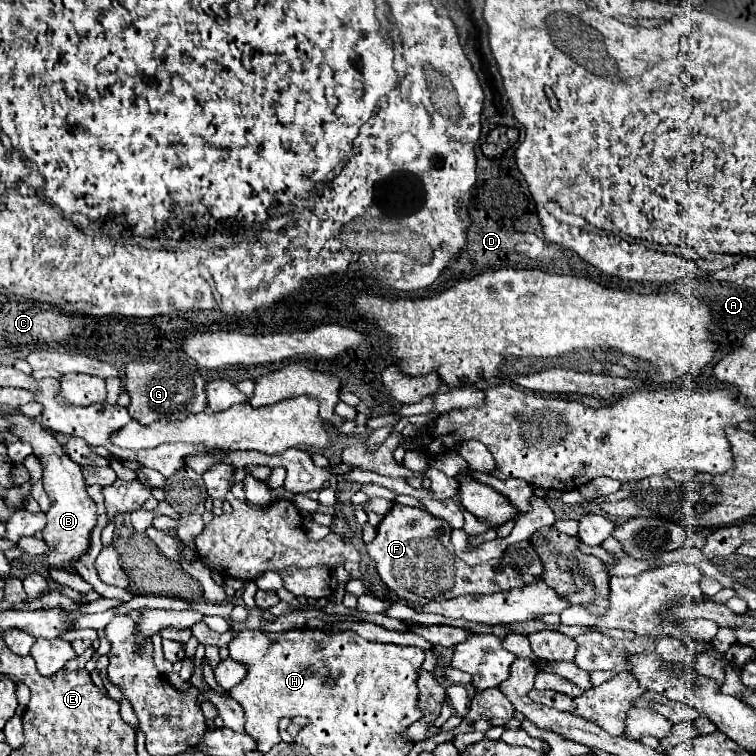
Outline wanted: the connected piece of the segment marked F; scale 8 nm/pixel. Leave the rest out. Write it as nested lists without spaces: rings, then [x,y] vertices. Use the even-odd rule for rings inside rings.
[[[393,503],[391,511],[377,527],[377,537],[371,543],[365,543],[365,549],[369,559],[377,565],[377,573],[383,583],[399,597],[421,605],[459,595],[493,593],[523,585],[519,573],[515,573],[515,569],[511,569],[501,559],[491,559],[477,567],[457,559],[453,545],[449,543],[449,535],[451,525],[445,519],[435,517],[425,509]]]

